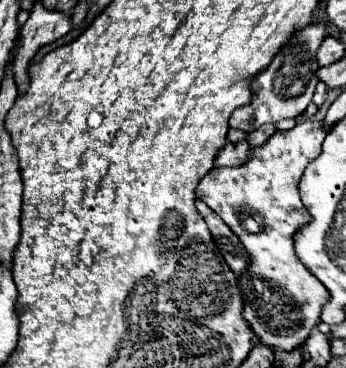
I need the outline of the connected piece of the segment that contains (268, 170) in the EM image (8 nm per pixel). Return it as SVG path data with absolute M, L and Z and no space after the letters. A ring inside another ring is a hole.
M304 120L288 132L276 130L262 148L252 150L250 162L238 168L214 168L196 188L196 196L230 226L250 254L246 272L238 276L238 288L244 300L242 316L258 342L270 350L292 352L300 348L312 334L312 328L318 326L322 306L330 300L326 286L294 252L294 234L302 224L310 222L310 214L298 194L298 182L308 162L320 154L326 134L328 128L322 120ZM244 212L250 214L240 216ZM250 218L258 220L260 228L248 226L246 222Z

